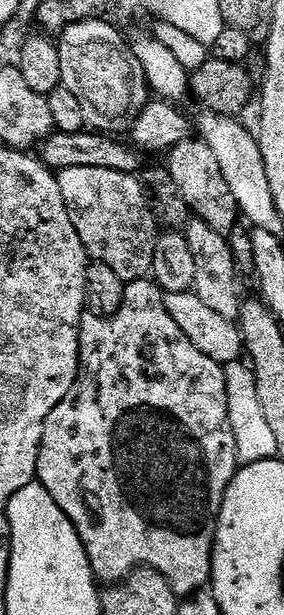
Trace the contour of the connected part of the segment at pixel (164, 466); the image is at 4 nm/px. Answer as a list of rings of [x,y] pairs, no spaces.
[[[154,280],[126,282],[121,307],[112,317],[98,317],[84,312],[79,324],[79,378],[75,385],[53,407],[49,419],[45,419],[45,431],[37,459],[37,481],[53,495],[55,502],[75,525],[79,538],[91,560],[91,569],[96,578],[107,583],[122,583],[140,567],[156,569],[171,584],[176,598],[187,599],[198,594],[211,580],[211,553],[215,549],[215,532],[219,526],[219,512],[223,506],[229,483],[241,468],[239,447],[231,426],[231,393],[227,390],[228,370],[217,364],[205,351],[201,351],[177,327],[173,315],[167,310],[167,298]]]

